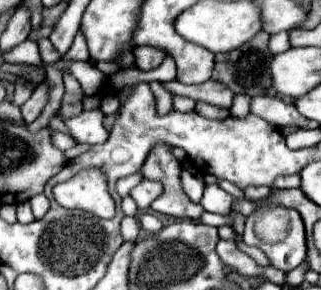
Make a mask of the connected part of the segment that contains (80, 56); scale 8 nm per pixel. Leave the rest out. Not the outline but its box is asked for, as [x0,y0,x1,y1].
[61,33,89,61]

